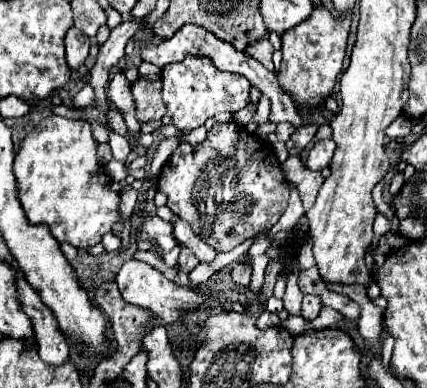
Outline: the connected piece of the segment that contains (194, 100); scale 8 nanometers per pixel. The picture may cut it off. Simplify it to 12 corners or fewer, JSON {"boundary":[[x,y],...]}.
{"boundary":[[208,59],[162,69],[162,123],[192,131],[250,105],[250,81]]}

